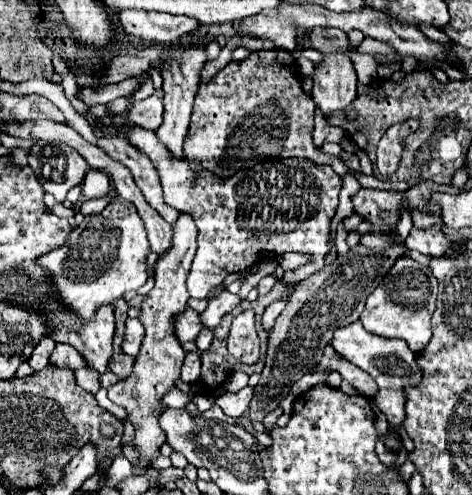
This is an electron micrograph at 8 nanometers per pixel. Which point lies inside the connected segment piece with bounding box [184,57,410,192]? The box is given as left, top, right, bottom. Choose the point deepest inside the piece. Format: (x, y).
(243, 115)

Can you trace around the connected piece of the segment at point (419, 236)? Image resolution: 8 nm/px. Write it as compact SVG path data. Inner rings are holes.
M412 227L410 235L404 241L408 251L420 251L422 255L444 255L448 245L454 245L446 235L440 231L440 227L430 227L430 229L418 229Z

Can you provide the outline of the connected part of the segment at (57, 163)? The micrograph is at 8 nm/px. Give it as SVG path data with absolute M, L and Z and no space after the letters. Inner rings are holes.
M38 141L28 157L28 165L34 169L42 187L56 197L58 203L66 201L66 193L80 185L88 173L88 163L78 151L64 143Z

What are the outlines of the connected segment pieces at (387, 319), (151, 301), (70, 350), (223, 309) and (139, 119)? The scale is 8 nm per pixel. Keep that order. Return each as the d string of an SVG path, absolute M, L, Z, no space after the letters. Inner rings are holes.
M400 257L380 287L368 295L360 321L368 333L404 339L414 353L420 353L432 337L430 317L436 305L436 291L438 281L432 277L432 271L426 265L420 265L408 257Z
M180 215L178 221L174 223L172 249L156 261L156 285L146 295L140 307L138 319L144 325L146 335L144 335L140 353L136 355L136 361L134 361L134 373L126 381L120 381L108 389L108 399L114 401L116 405L126 407L128 419L136 427L134 441L140 451L140 463L144 467L150 465L148 459L154 459L160 453L158 447L166 441L164 431L158 425L158 417L164 411L160 399L170 387L174 387L176 379L180 377L180 367L186 355L180 341L176 339L176 333L172 331L172 319L176 319L176 315L184 311L186 301L190 297L186 291L186 277L188 277L190 263L194 259L194 253L196 253L196 225L190 215Z
M58 343L56 349L50 355L50 363L54 367L64 367L64 369L80 369L86 367L88 363L84 363L84 357L70 345L62 345Z
M222 291L222 293L216 295L214 299L210 299L210 301L208 301L208 307L200 313L202 325L208 327L208 329L214 329L214 327L222 321L222 317L224 317L228 311L232 311L238 303L240 303L240 297L238 297L238 295L232 295L232 293L228 293L228 291Z
M156 89L148 99L134 101L128 109L128 115L126 115L128 121L138 127L156 131L162 125L162 113L164 113L162 97L164 97L162 89Z

